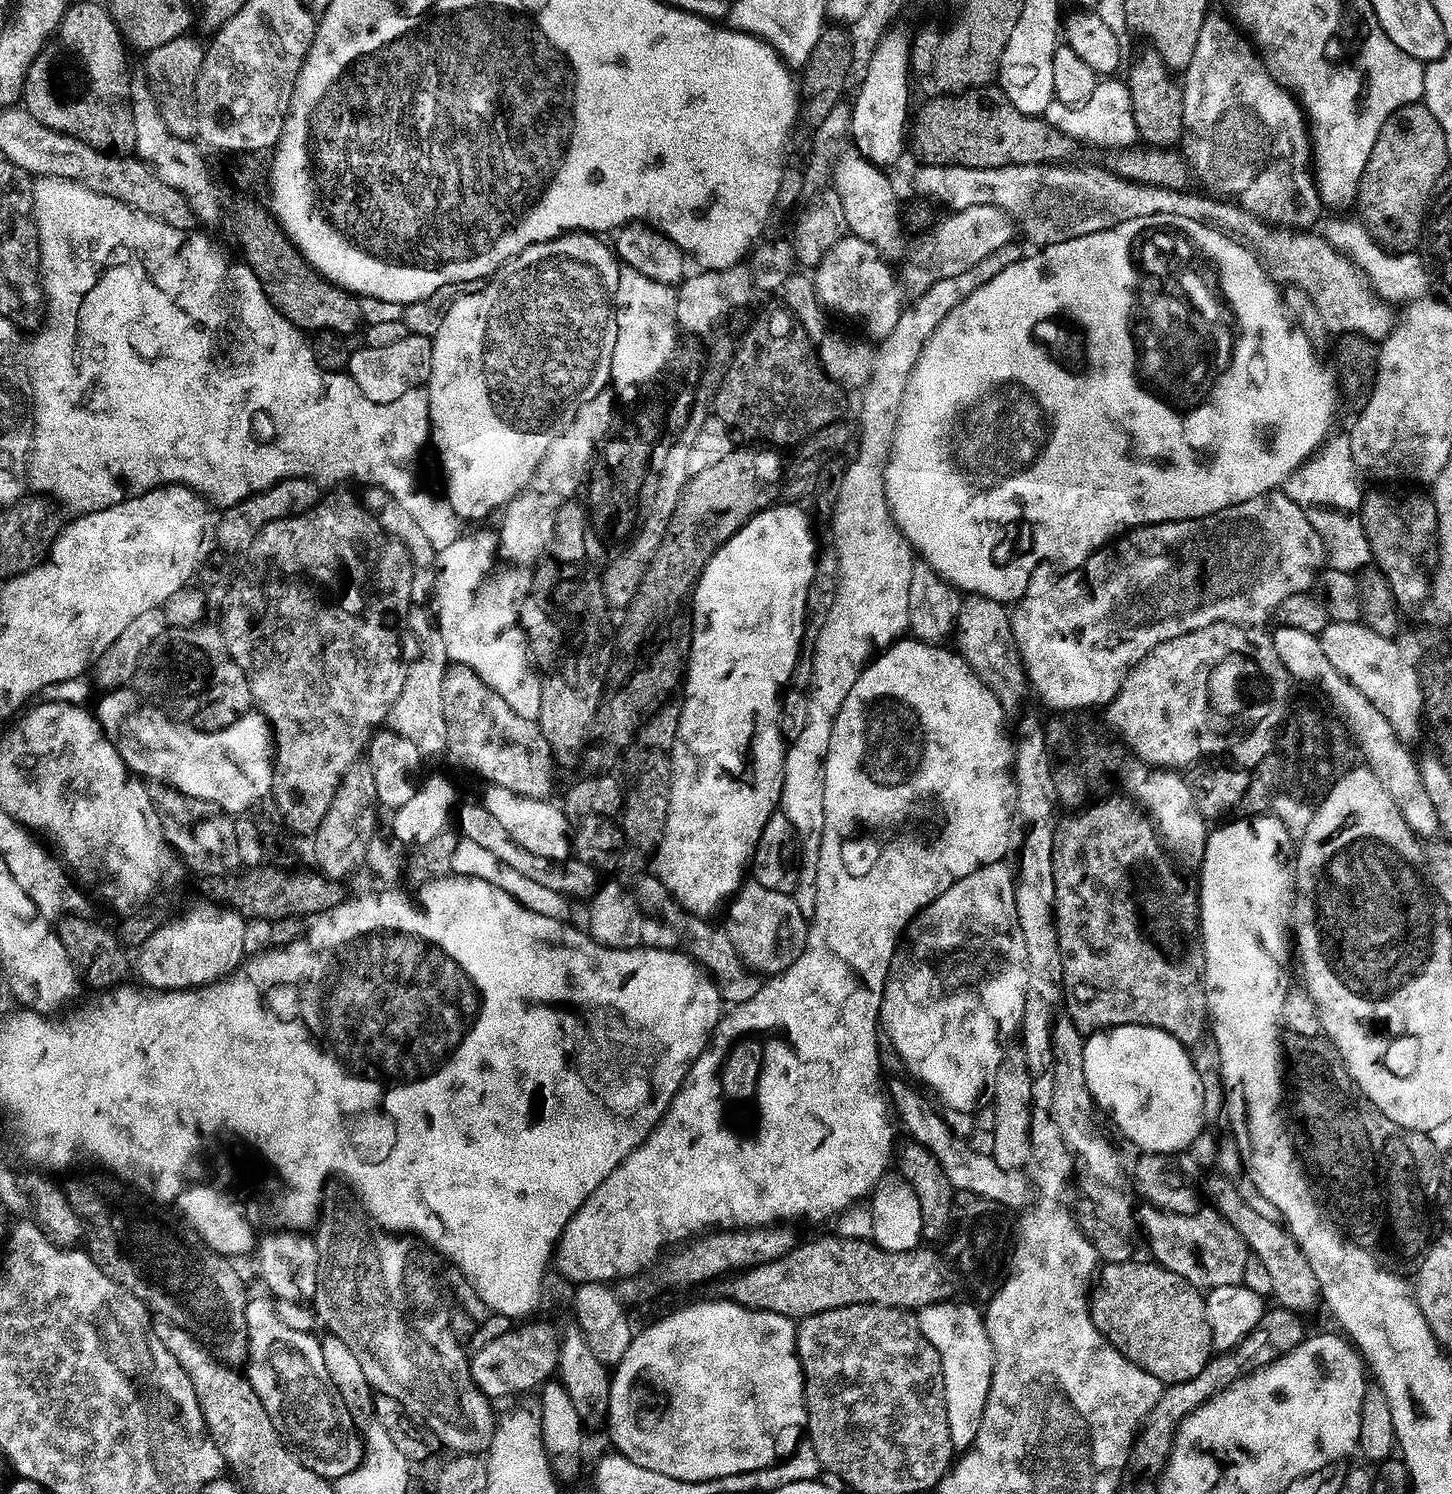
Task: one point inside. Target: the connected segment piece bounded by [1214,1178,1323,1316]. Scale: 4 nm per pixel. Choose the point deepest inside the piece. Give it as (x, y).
(1295, 1285)

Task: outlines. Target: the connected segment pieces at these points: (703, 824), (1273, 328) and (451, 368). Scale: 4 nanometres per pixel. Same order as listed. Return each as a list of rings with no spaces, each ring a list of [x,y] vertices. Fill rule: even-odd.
[[[773,506],[757,514],[738,534],[734,534],[734,538],[727,540],[712,555],[712,561],[704,568],[700,581],[696,583],[694,597],[690,602],[693,604],[693,608],[690,608],[693,624],[692,652],[687,660],[686,679],[682,684],[684,702],[682,701],[680,709],[680,729],[677,732],[676,748],[672,754],[673,780],[668,821],[661,846],[654,852],[654,858],[656,858],[654,875],[662,882],[662,886],[666,886],[668,893],[688,912],[705,918],[715,917],[715,912],[720,907],[721,911],[744,887],[752,856],[762,838],[762,830],[766,830],[766,822],[770,822],[772,815],[780,808],[780,799],[784,789],[784,763],[788,753],[786,741],[780,729],[780,706],[786,689],[792,683],[796,664],[800,660],[802,641],[806,635],[808,592],[817,579],[818,573],[816,573],[816,536],[812,533],[812,524],[808,521],[807,514],[800,509],[803,507],[780,507]]]
[[[1154,214],[1154,215],[1153,215],[1153,216],[1147,216],[1147,217],[1146,217],[1146,218],[1134,218],[1134,222],[1126,222],[1126,223],[1125,223],[1125,224],[1123,224],[1123,225],[1122,225],[1122,226],[1118,226],[1118,227],[1117,227],[1117,228],[1114,228],[1114,229],[1112,229],[1112,231],[1110,231],[1110,232],[1103,232],[1103,233],[1102,233],[1102,234],[1096,234],[1096,235],[1090,235],[1090,236],[1087,236],[1087,237],[1086,237],[1086,238],[1080,238],[1080,239],[1078,239],[1078,240],[1071,240],[1071,241],[1070,241],[1070,242],[1066,242],[1066,243],[1065,243],[1065,244],[1059,244],[1059,245],[1058,245],[1058,246],[1050,246],[1050,247],[1049,247],[1049,248],[1046,248],[1046,249],[1043,249],[1043,250],[1040,250],[1040,251],[1037,251],[1037,252],[1036,252],[1036,253],[1035,253],[1035,254],[1036,254],[1036,255],[1037,255],[1037,256],[1036,256],[1036,257],[1034,257],[1034,258],[1033,258],[1033,260],[1031,260],[1031,258],[1025,258],[1025,259],[1022,259],[1022,260],[1020,260],[1020,261],[1019,261],[1019,262],[1018,262],[1018,263],[1016,263],[1016,264],[1015,264],[1015,265],[1014,265],[1014,266],[1010,266],[1010,267],[1009,267],[1009,268],[1007,268],[1007,269],[1006,269],[1006,270],[1005,270],[1005,271],[1004,271],[1004,272],[1003,272],[1003,273],[1002,273],[1002,274],[998,274],[998,278],[994,278],[994,282],[990,282],[990,283],[989,283],[989,284],[987,284],[987,285],[986,285],[986,286],[982,286],[982,290],[978,290],[978,291],[977,291],[977,292],[975,292],[975,293],[974,293],[974,294],[970,294],[970,298],[966,298],[966,302],[962,302],[962,306],[958,306],[958,307],[957,307],[957,308],[956,308],[956,309],[954,309],[954,311],[953,311],[953,312],[952,312],[952,313],[950,313],[950,315],[949,315],[949,316],[948,316],[948,317],[946,317],[946,319],[944,319],[944,321],[943,321],[943,322],[942,322],[942,326],[938,326],[938,330],[937,330],[937,331],[936,331],[936,333],[935,333],[935,334],[933,334],[933,335],[932,335],[932,337],[931,337],[931,338],[930,338],[930,342],[929,342],[929,343],[928,343],[928,345],[926,345],[926,347],[924,347],[924,352],[923,352],[923,353],[922,353],[922,354],[921,354],[921,355],[920,355],[920,357],[919,357],[919,358],[918,358],[918,362],[917,362],[917,363],[916,363],[916,365],[915,365],[915,366],[914,366],[914,374],[913,374],[913,375],[912,375],[912,377],[911,377],[911,378],[910,378],[910,382],[909,382],[909,383],[908,383],[908,385],[907,385],[907,386],[906,386],[906,398],[902,398],[902,410],[901,410],[901,411],[900,411],[900,417],[899,417],[899,418],[898,418],[898,430],[897,430],[897,431],[896,431],[896,437],[895,437],[895,438],[894,438],[894,446],[893,446],[893,447],[892,447],[892,458],[891,458],[891,460],[889,460],[889,462],[888,462],[888,470],[887,470],[887,472],[886,472],[886,496],[887,496],[887,498],[888,498],[888,505],[889,505],[889,506],[890,506],[890,510],[891,510],[891,511],[892,511],[892,516],[893,516],[893,517],[894,517],[894,518],[895,518],[895,519],[896,519],[896,524],[897,524],[897,525],[898,525],[898,527],[899,527],[899,528],[900,528],[900,532],[901,532],[901,533],[902,533],[902,534],[903,534],[903,536],[904,536],[904,537],[906,537],[906,539],[908,539],[908,543],[909,543],[909,544],[911,544],[911,545],[912,545],[912,547],[913,547],[913,549],[915,549],[915,551],[916,551],[916,552],[917,552],[917,553],[919,553],[919,555],[920,555],[920,552],[921,552],[921,554],[922,554],[922,555],[924,555],[924,556],[921,556],[921,557],[922,557],[922,560],[923,560],[923,563],[925,563],[925,564],[928,564],[928,565],[929,565],[929,567],[931,567],[931,568],[932,568],[932,569],[933,569],[933,571],[935,571],[935,572],[936,572],[936,573],[937,573],[937,575],[939,575],[939,576],[940,576],[940,577],[941,577],[941,579],[943,579],[943,580],[944,580],[944,581],[945,581],[945,582],[946,582],[946,583],[948,583],[948,584],[951,584],[951,585],[952,585],[952,586],[953,586],[953,588],[955,588],[955,589],[956,589],[956,591],[957,591],[957,592],[959,592],[959,593],[961,593],[961,594],[971,594],[971,595],[974,595],[974,596],[985,596],[985,597],[986,597],[986,598],[990,598],[990,599],[991,599],[991,600],[993,600],[993,601],[994,601],[994,602],[998,602],[998,603],[999,603],[999,604],[1002,604],[1002,605],[1005,605],[1005,606],[1012,606],[1012,605],[1015,605],[1015,604],[1016,604],[1016,603],[1017,603],[1017,602],[1019,602],[1019,601],[1021,601],[1021,600],[1023,600],[1023,599],[1024,599],[1024,597],[1025,597],[1025,596],[1027,596],[1027,595],[1029,595],[1029,592],[1030,592],[1030,589],[1031,589],[1031,588],[1028,588],[1028,587],[1030,587],[1030,586],[1031,586],[1031,584],[1032,584],[1032,575],[1034,575],[1034,574],[1035,574],[1035,572],[1036,572],[1036,571],[1038,571],[1038,570],[1039,570],[1039,568],[1040,568],[1040,564],[1044,564],[1044,563],[1046,563],[1046,562],[1047,562],[1047,560],[1049,560],[1049,562],[1050,562],[1050,563],[1052,563],[1052,564],[1061,564],[1061,566],[1062,566],[1062,567],[1061,567],[1061,569],[1064,569],[1064,570],[1071,570],[1071,569],[1073,569],[1073,568],[1080,568],[1080,567],[1082,567],[1082,565],[1083,565],[1083,564],[1084,564],[1084,563],[1085,563],[1085,562],[1087,562],[1087,561],[1088,561],[1088,559],[1089,559],[1089,558],[1091,558],[1091,557],[1092,557],[1092,555],[1094,555],[1094,553],[1096,553],[1096,552],[1099,552],[1099,551],[1100,551],[1100,549],[1102,549],[1102,548],[1105,548],[1105,546],[1106,546],[1106,545],[1107,545],[1107,544],[1110,544],[1110,543],[1112,543],[1112,541],[1113,541],[1113,540],[1115,540],[1115,539],[1117,539],[1117,538],[1119,538],[1119,537],[1121,537],[1121,536],[1123,536],[1123,535],[1124,535],[1124,533],[1125,533],[1125,532],[1132,532],[1132,531],[1133,531],[1133,530],[1135,530],[1135,528],[1145,528],[1145,527],[1146,527],[1146,526],[1150,526],[1150,525],[1151,525],[1151,524],[1165,524],[1165,523],[1166,523],[1166,522],[1182,522],[1182,521],[1183,521],[1183,520],[1197,520],[1197,519],[1198,519],[1198,518],[1206,518],[1206,517],[1207,517],[1207,516],[1209,516],[1209,515],[1210,515],[1210,514],[1218,514],[1218,513],[1219,513],[1219,512],[1221,512],[1221,511],[1222,511],[1222,510],[1230,510],[1230,506],[1238,506],[1238,505],[1239,505],[1239,504],[1241,504],[1241,503],[1242,503],[1242,502],[1250,502],[1250,501],[1251,501],[1251,500],[1253,500],[1253,499],[1254,499],[1254,498],[1262,498],[1262,497],[1263,497],[1263,496],[1268,496],[1268,495],[1269,495],[1269,494],[1270,494],[1270,493],[1271,493],[1271,492],[1275,492],[1275,491],[1277,491],[1277,490],[1280,490],[1280,489],[1283,489],[1283,488],[1284,488],[1284,487],[1285,487],[1285,485],[1286,485],[1286,483],[1287,483],[1287,482],[1288,482],[1288,480],[1289,480],[1289,479],[1291,479],[1291,477],[1292,477],[1292,476],[1293,476],[1293,474],[1295,474],[1295,472],[1296,472],[1296,471],[1297,471],[1297,470],[1298,470],[1298,469],[1300,469],[1300,468],[1301,468],[1301,467],[1303,467],[1303,465],[1304,465],[1304,464],[1305,464],[1305,463],[1307,463],[1307,461],[1308,461],[1308,460],[1311,460],[1311,458],[1312,458],[1312,457],[1313,457],[1313,456],[1315,456],[1315,455],[1316,455],[1316,453],[1317,453],[1317,452],[1318,452],[1318,451],[1319,451],[1319,450],[1320,450],[1320,449],[1321,449],[1321,448],[1323,448],[1323,447],[1324,447],[1324,445],[1325,445],[1325,443],[1326,443],[1326,441],[1327,441],[1327,440],[1328,440],[1328,439],[1329,439],[1329,437],[1331,437],[1331,436],[1332,436],[1332,435],[1333,435],[1333,432],[1334,432],[1334,429],[1332,429],[1332,423],[1334,423],[1334,422],[1335,422],[1335,420],[1336,420],[1336,407],[1338,407],[1338,406],[1339,406],[1339,404],[1340,404],[1340,400],[1341,400],[1341,401],[1342,401],[1342,393],[1341,393],[1341,391],[1340,391],[1340,389],[1339,389],[1339,387],[1338,387],[1338,380],[1337,380],[1337,377],[1336,377],[1336,376],[1335,376],[1335,375],[1333,375],[1333,373],[1332,373],[1332,372],[1331,372],[1331,371],[1330,371],[1330,368],[1329,368],[1329,372],[1330,372],[1330,373],[1328,373],[1328,368],[1327,368],[1327,366],[1326,366],[1326,365],[1324,365],[1324,364],[1323,364],[1323,362],[1322,362],[1322,361],[1320,361],[1320,360],[1323,360],[1323,359],[1321,359],[1321,357],[1320,357],[1320,356],[1319,356],[1319,355],[1318,355],[1318,353],[1317,353],[1317,352],[1316,352],[1316,351],[1315,351],[1315,350],[1314,350],[1314,346],[1313,346],[1313,345],[1312,345],[1312,343],[1311,343],[1311,342],[1310,342],[1310,341],[1308,341],[1308,339],[1307,339],[1307,338],[1306,338],[1306,334],[1305,334],[1305,333],[1304,333],[1304,332],[1303,332],[1303,330],[1301,330],[1301,328],[1298,328],[1298,327],[1296,327],[1296,322],[1295,322],[1295,320],[1293,320],[1293,319],[1292,319],[1292,315],[1291,315],[1291,314],[1289,314],[1289,313],[1288,313],[1288,307],[1286,307],[1286,306],[1285,306],[1285,305],[1284,305],[1284,297],[1283,297],[1283,295],[1282,295],[1282,292],[1281,292],[1281,289],[1280,289],[1280,288],[1279,288],[1279,287],[1277,287],[1277,285],[1276,285],[1276,284],[1275,284],[1275,283],[1274,283],[1274,281],[1273,281],[1273,279],[1272,279],[1272,277],[1271,277],[1271,276],[1269,276],[1269,275],[1268,275],[1268,273],[1267,273],[1267,272],[1265,272],[1265,270],[1264,270],[1264,266],[1263,266],[1263,264],[1261,264],[1261,263],[1260,263],[1260,261],[1259,261],[1259,260],[1257,260],[1257,259],[1256,259],[1256,257],[1255,257],[1255,256],[1253,256],[1253,255],[1252,255],[1252,253],[1250,253],[1250,252],[1248,252],[1248,251],[1247,251],[1247,250],[1246,250],[1246,249],[1245,249],[1245,248],[1244,248],[1244,247],[1242,247],[1242,245],[1240,245],[1240,244],[1239,244],[1239,243],[1238,243],[1238,242],[1234,242],[1234,241],[1233,241],[1233,240],[1232,240],[1232,239],[1230,239],[1230,237],[1228,237],[1228,236],[1224,236],[1224,235],[1223,235],[1223,234],[1221,234],[1221,232],[1220,232],[1220,231],[1219,231],[1219,230],[1217,230],[1217,228],[1208,228],[1208,227],[1207,227],[1207,226],[1205,226],[1205,224],[1199,224],[1199,223],[1198,223],[1198,222],[1194,222],[1194,221],[1193,221],[1193,220],[1191,220],[1191,219],[1190,219],[1190,218],[1178,218],[1178,214]],[[1000,548],[1001,548],[1001,550],[1002,550],[1002,551],[1004,551],[1004,552],[1005,552],[1005,554],[1006,554],[1006,555],[1008,555],[1008,557],[1006,557],[1006,558],[1005,558],[1005,560],[996,560],[996,559],[998,559],[998,558],[999,558],[999,556],[1000,556]]]
[[[574,232],[567,236],[559,236],[557,240],[530,246],[525,252],[518,254],[513,260],[506,261],[502,267],[496,269],[496,275],[491,277],[491,279],[481,287],[478,294],[461,296],[459,300],[456,300],[450,310],[450,314],[446,314],[446,322],[442,322],[442,330],[438,330],[438,334],[434,338],[432,346],[432,378],[426,385],[428,397],[430,398],[430,414],[432,415],[432,435],[430,440],[434,448],[436,444],[436,452],[440,455],[440,464],[444,467],[444,476],[448,479],[449,488],[448,492],[446,491],[446,499],[448,503],[452,505],[452,508],[456,512],[456,515],[460,517],[461,521],[484,520],[491,512],[497,511],[497,513],[499,513],[501,510],[506,509],[512,500],[518,499],[519,496],[531,486],[532,479],[534,479],[537,470],[542,466],[543,460],[547,457],[547,451],[550,450],[558,438],[562,438],[562,436],[566,434],[569,426],[574,422],[575,418],[578,417],[578,412],[582,409],[582,406],[593,401],[594,398],[598,397],[598,394],[602,394],[612,383],[612,359],[614,358],[615,342],[618,340],[616,334],[616,295],[618,294],[622,264],[618,259],[617,253],[613,251],[609,245],[608,249],[600,240],[603,239],[601,239],[599,235],[590,232]]]

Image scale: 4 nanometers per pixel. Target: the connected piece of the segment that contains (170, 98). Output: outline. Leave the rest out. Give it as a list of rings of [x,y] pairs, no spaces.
[[[184,35],[166,46],[161,46],[147,53],[148,73],[146,79],[156,94],[166,126],[178,138],[195,141],[199,137],[199,98],[198,82],[202,77],[205,45],[191,40],[191,35]]]

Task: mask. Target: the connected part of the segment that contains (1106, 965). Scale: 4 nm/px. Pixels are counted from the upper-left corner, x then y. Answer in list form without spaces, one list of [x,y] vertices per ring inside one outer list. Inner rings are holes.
[[[1124,794],[1112,796],[1109,800],[1104,800],[1101,804],[1093,803],[1091,806],[1084,808],[1083,811],[1075,814],[1068,814],[1059,821],[1056,833],[1054,834],[1054,883],[1057,890],[1056,907],[1055,907],[1055,922],[1057,928],[1057,936],[1060,939],[1062,966],[1064,967],[1064,982],[1063,982],[1063,1003],[1068,1004],[1067,1015],[1076,1023],[1076,1029],[1085,1034],[1095,1034],[1103,1032],[1109,1028],[1121,1028],[1122,1026],[1142,1026],[1143,1028],[1157,1028],[1166,1034],[1170,1034],[1174,1038],[1178,1038],[1178,1042],[1182,1042],[1185,1046],[1195,1046],[1205,1039],[1206,1029],[1210,1024],[1208,1015],[1208,999],[1204,993],[1204,958],[1202,955],[1202,936],[1198,931],[1198,896],[1195,891],[1188,889],[1188,884],[1184,880],[1180,880],[1180,876],[1176,873],[1176,868],[1172,865],[1173,857],[1166,851],[1166,844],[1161,840],[1156,825],[1146,815],[1145,810],[1135,803],[1132,799]]]

